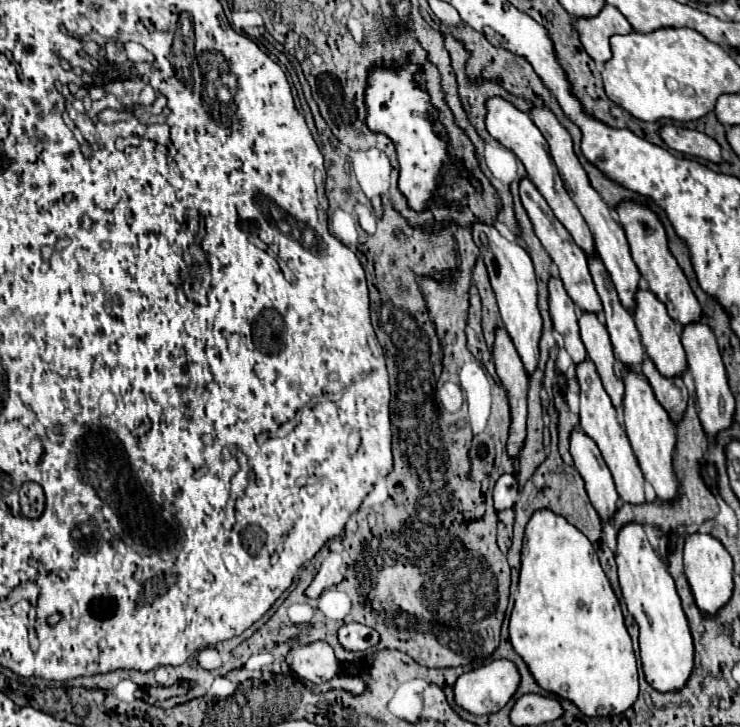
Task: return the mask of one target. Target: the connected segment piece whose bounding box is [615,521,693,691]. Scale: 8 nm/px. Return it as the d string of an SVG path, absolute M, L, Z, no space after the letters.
M627 523L617 533L615 561L629 613L639 623L639 647L645 679L657 691L675 691L685 685L693 669L693 639L673 577L651 547L643 523Z

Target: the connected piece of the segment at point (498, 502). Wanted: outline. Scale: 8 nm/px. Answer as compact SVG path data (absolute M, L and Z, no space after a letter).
M501 475L499 481L495 483L493 489L493 501L495 501L495 509L503 511L503 509L511 509L517 501L519 495L519 485L515 475Z

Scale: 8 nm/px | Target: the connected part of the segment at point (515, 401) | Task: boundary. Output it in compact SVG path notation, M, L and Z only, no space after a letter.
M505 327L495 329L495 343L493 343L493 361L497 367L497 375L503 387L509 391L509 405L511 405L511 433L509 433L509 455L517 457L519 449L525 439L525 417L527 417L527 379L525 367L517 349L513 347L513 339Z

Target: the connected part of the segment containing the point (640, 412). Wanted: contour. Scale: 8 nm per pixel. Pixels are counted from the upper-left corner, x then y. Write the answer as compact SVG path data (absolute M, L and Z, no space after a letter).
M629 369L623 377L623 383L625 383L623 419L625 419L627 437L631 441L631 447L635 451L635 457L639 461L645 479L653 485L657 497L663 503L669 503L677 495L677 481L671 465L675 451L675 423L669 419L669 413L661 407L661 403L657 403L653 387L649 387L649 381L637 369Z

